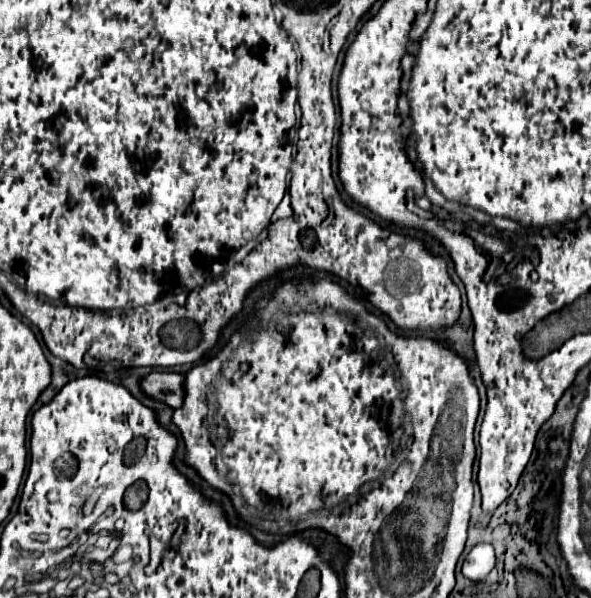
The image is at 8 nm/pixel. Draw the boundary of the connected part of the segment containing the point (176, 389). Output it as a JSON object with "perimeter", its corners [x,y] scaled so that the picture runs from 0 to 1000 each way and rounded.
{"perimeter":[[[254,624],[240,637],[240,651],[267,671],[301,684],[315,664],[315,651],[308,647],[311,627],[308,624]]]}

